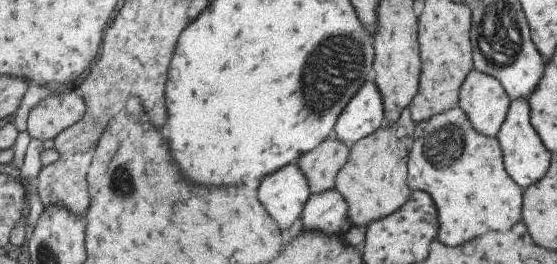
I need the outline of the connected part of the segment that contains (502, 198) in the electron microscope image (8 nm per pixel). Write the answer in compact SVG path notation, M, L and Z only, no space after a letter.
M458 106L416 124L414 136L408 154L408 187L411 191L426 191L431 199L436 198L436 206L440 206L440 242L446 246L460 246L480 234L508 230L520 220L520 188L506 175L497 138L476 133Z

